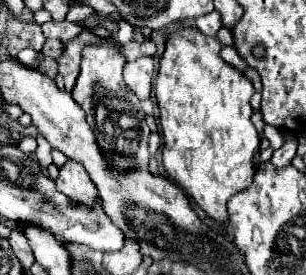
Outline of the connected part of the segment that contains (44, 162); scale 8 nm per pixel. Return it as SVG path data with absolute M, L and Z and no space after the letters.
M38 136L36 142L38 142L38 148L34 152L36 160L42 168L48 168L52 164L52 146L48 144L48 140L44 140L44 136Z

